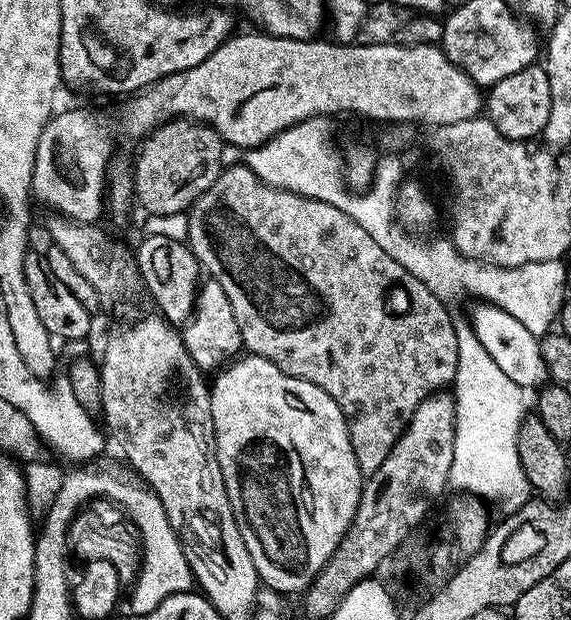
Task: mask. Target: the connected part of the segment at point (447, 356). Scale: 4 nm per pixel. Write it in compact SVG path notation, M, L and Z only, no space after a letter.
M242 165L224 166L219 172L217 181L213 181L213 185L209 185L209 189L205 189L201 197L197 197L197 201L186 212L186 217L186 242L199 259L200 268L210 278L216 279L221 289L225 289L229 305L233 305L233 313L237 316L237 329L241 329L244 348L250 354L260 355L273 361L277 369L325 389L325 393L329 393L329 397L337 401L341 413L347 416L349 437L361 473L365 477L377 473L377 469L381 469L381 461L389 457L393 445L403 436L407 422L411 420L411 414L417 409L417 405L421 405L425 397L450 388L454 384L458 361L457 333L455 319L447 312L450 311L448 304L442 303L421 281L411 273L407 273L397 261L393 261L389 254L377 245L377 241L373 241L373 237L369 237L369 233L365 233L365 229L361 229L361 225L353 221L353 217L349 217L349 213L337 209L337 205L329 205L325 201L317 201L307 195L282 191L279 187L260 183L259 178L248 167Z

